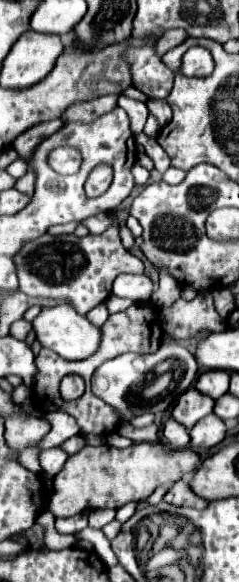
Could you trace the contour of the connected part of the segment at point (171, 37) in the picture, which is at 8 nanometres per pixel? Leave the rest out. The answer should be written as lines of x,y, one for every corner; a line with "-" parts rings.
170,30
170,34
166,34
166,38
162,38
162,42
158,42
158,54
164,54
166,50
178,46
182,40
186,40
188,34
182,34
182,30

